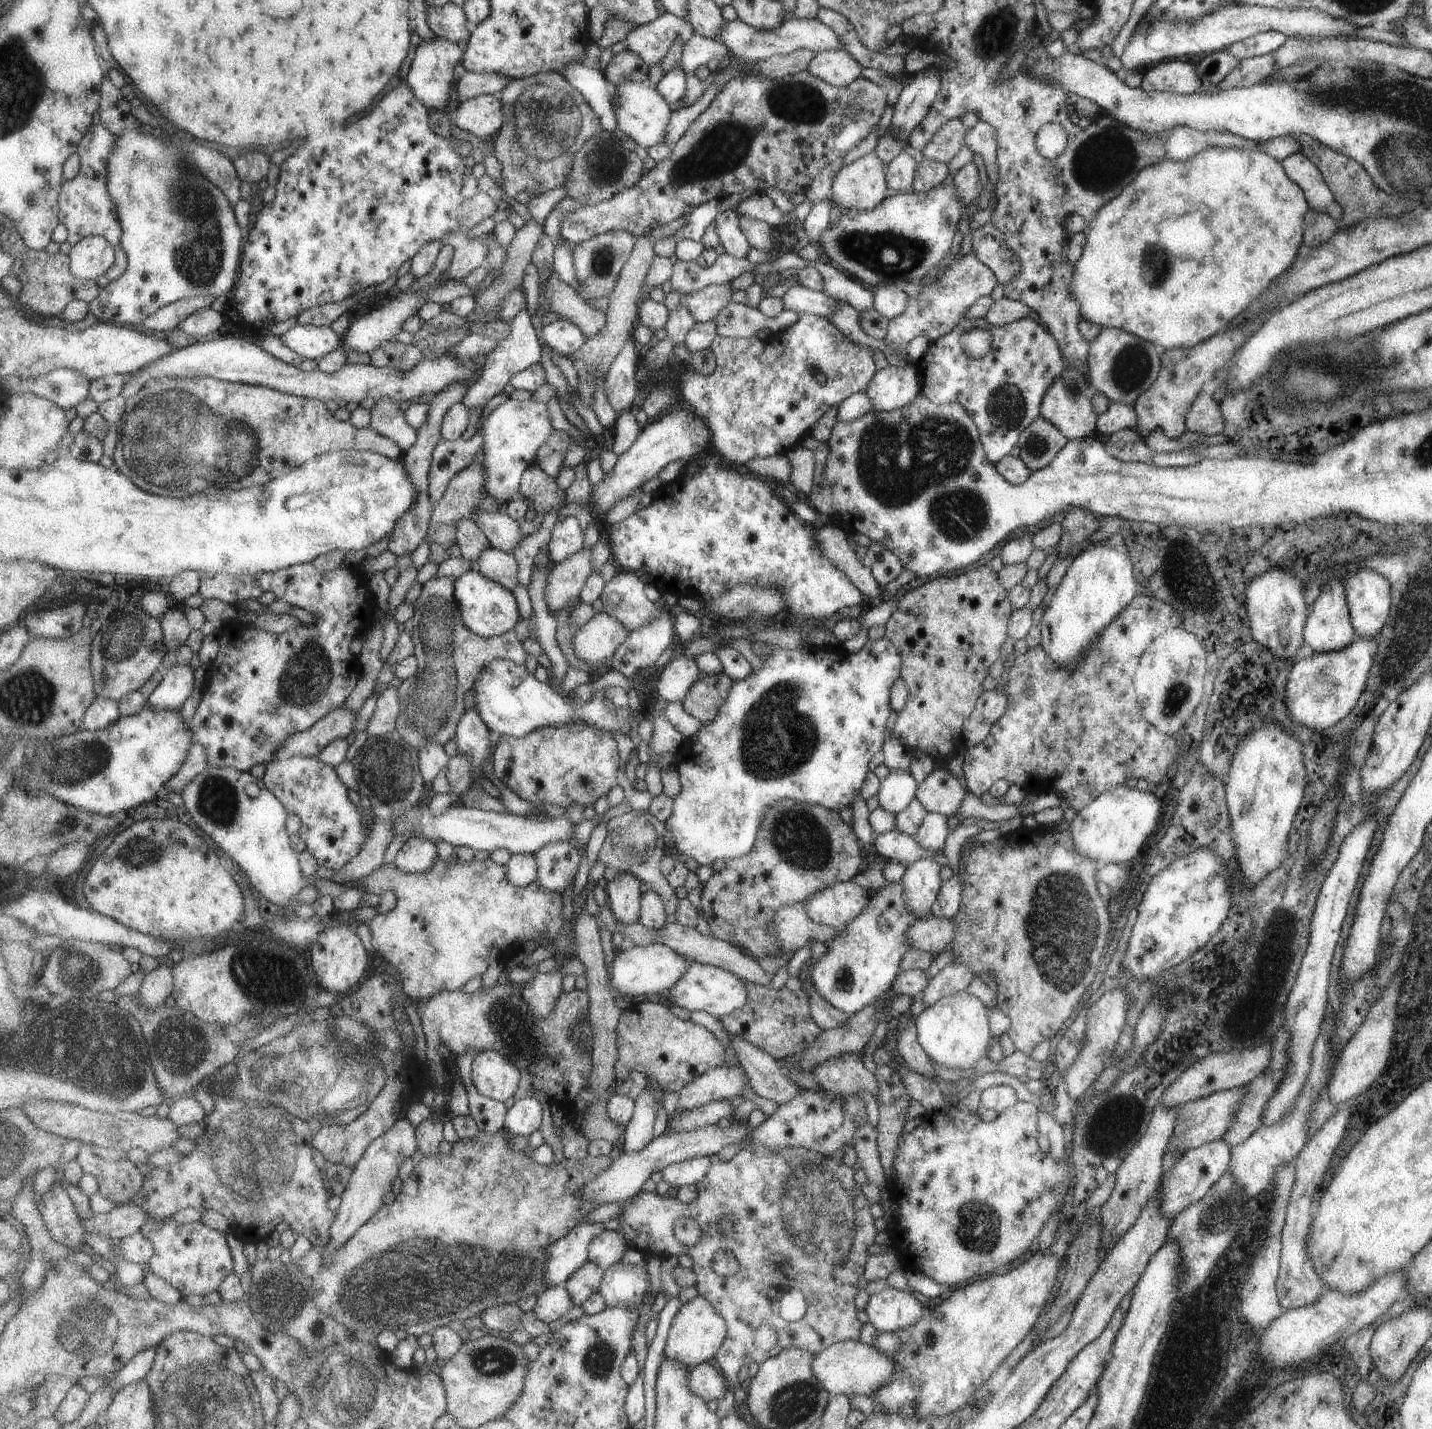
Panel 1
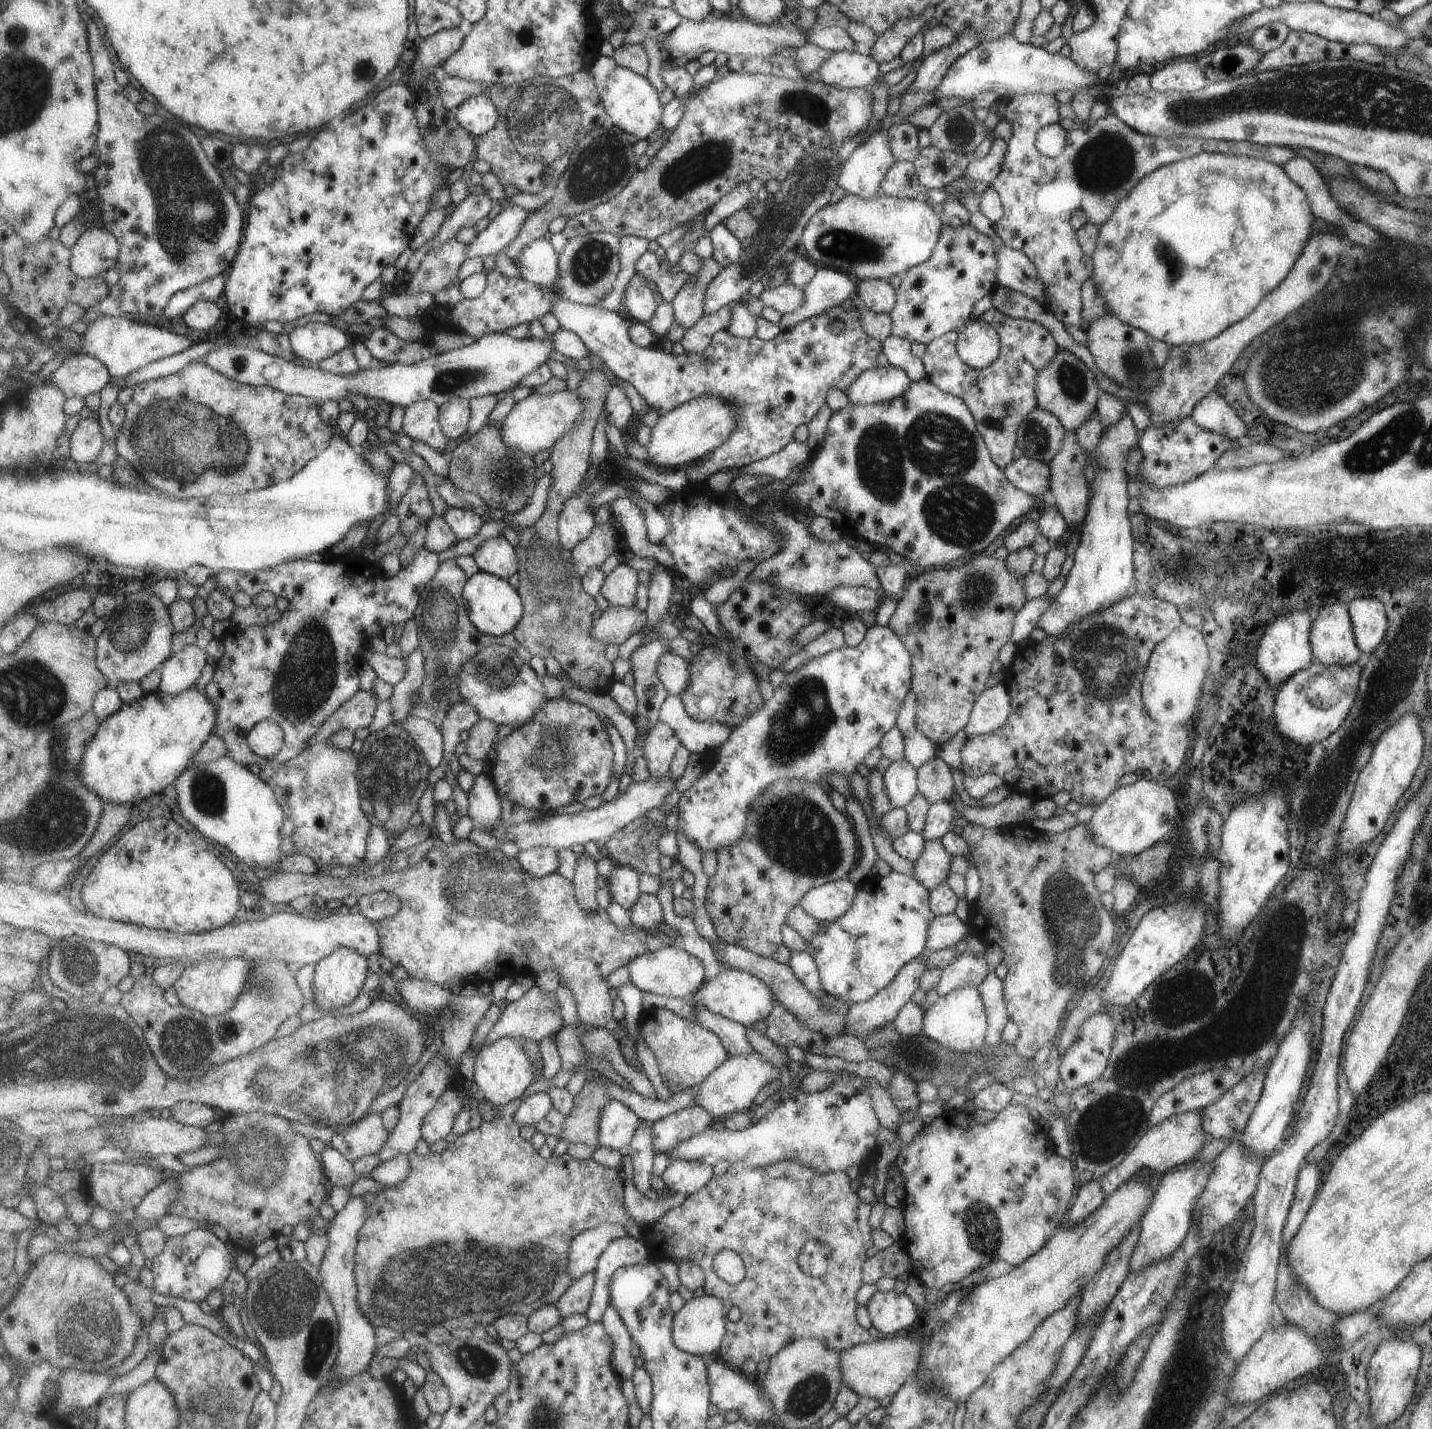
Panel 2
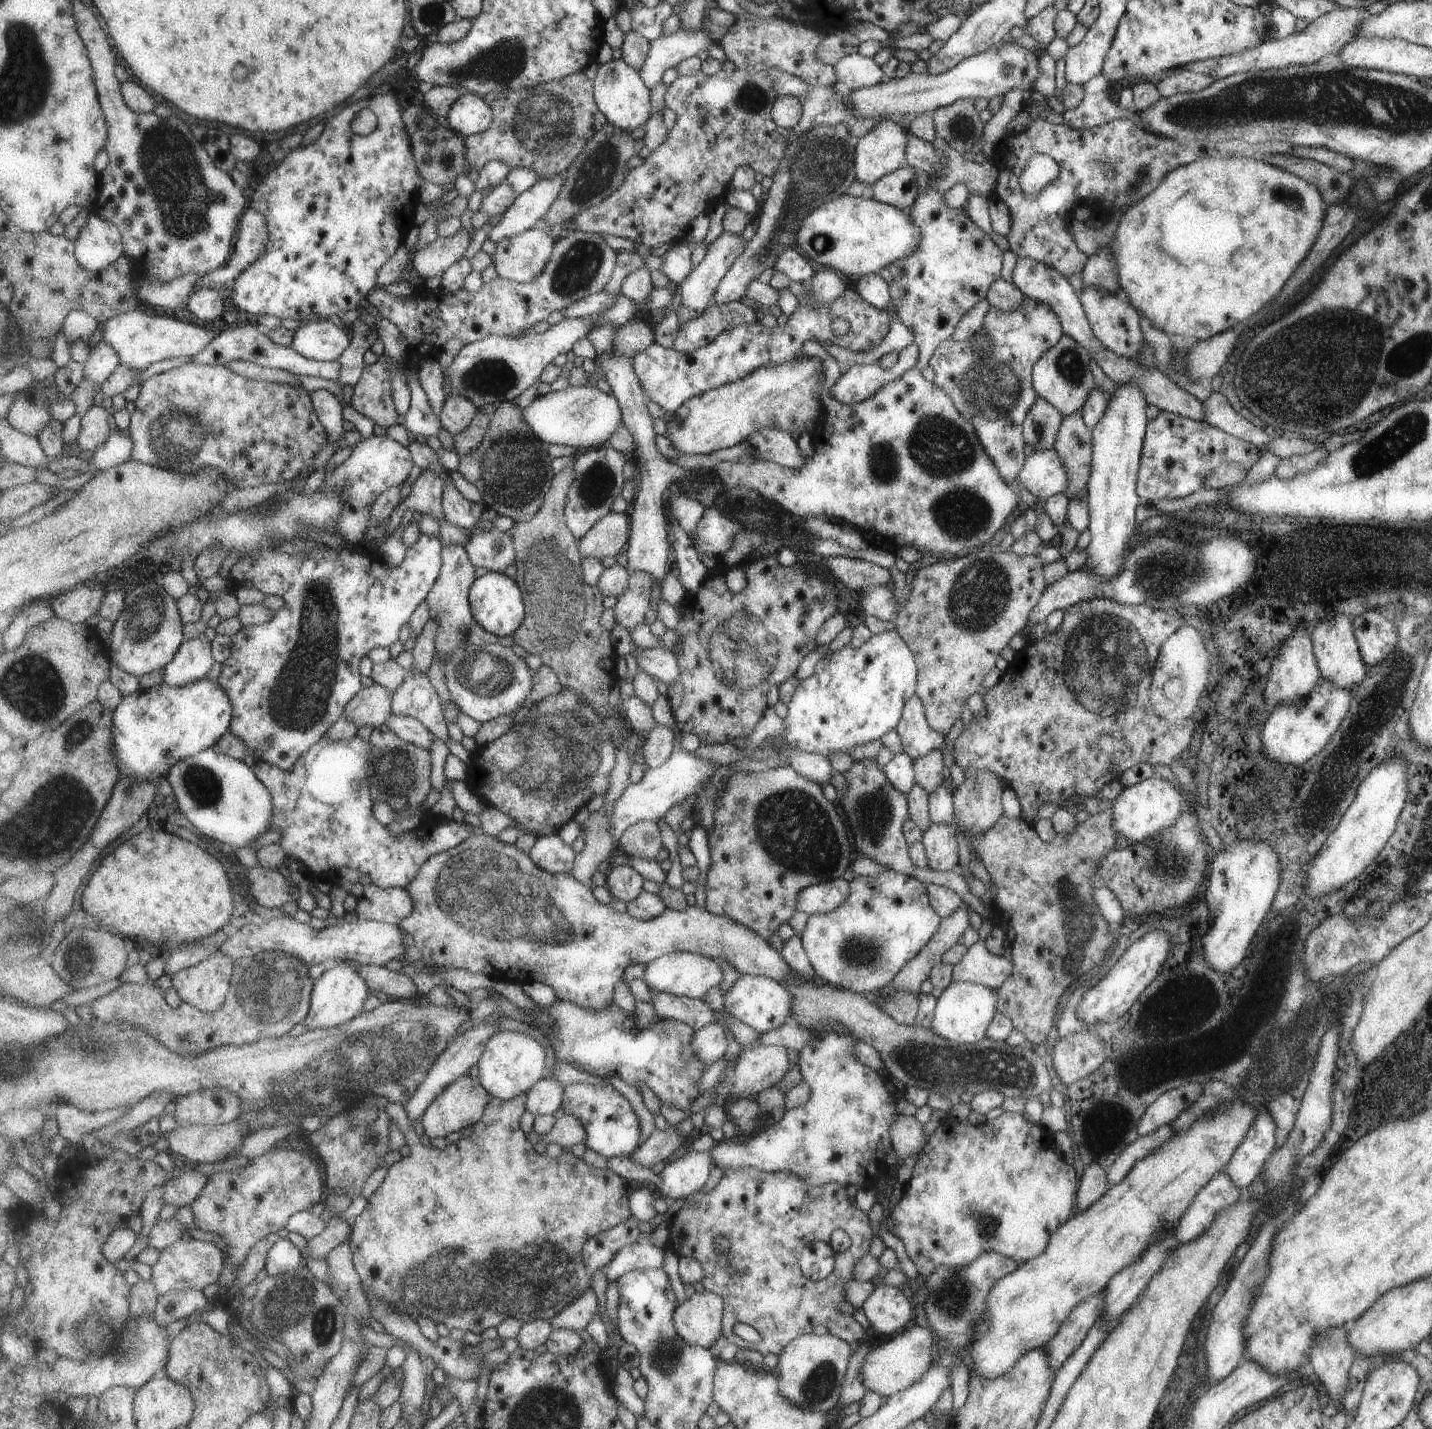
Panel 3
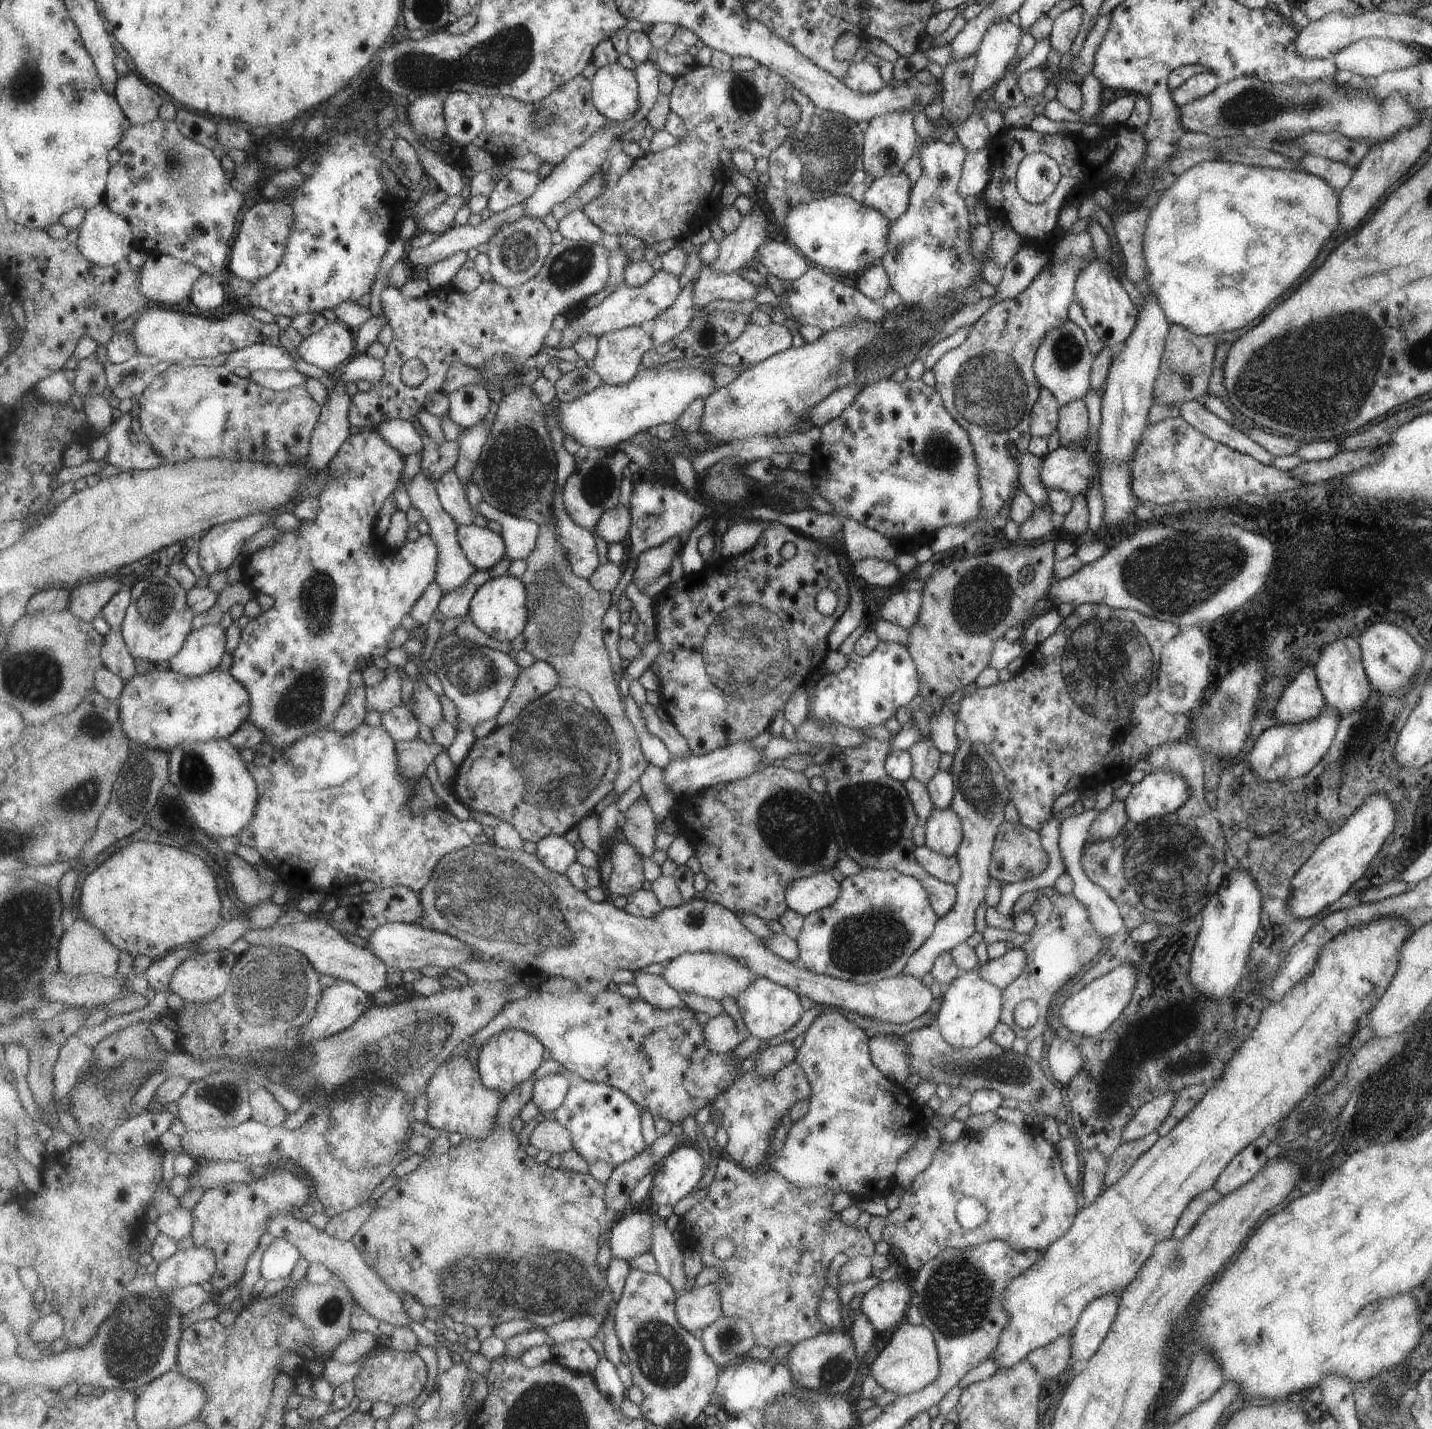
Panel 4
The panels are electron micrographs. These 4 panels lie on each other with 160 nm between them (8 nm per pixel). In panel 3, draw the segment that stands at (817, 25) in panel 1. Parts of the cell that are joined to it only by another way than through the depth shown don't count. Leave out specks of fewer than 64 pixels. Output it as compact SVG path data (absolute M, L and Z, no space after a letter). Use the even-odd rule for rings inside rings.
M679 28L675 34L664 37L661 36L652 41L647 60L640 68L639 72L642 74L646 85L653 90L659 84L659 81L663 78L663 74L665 74L669 68L677 68L680 62L687 60L690 56L704 56L707 52L707 48L709 48L711 44L717 44L717 41L713 41L707 31L685 31L684 29Z

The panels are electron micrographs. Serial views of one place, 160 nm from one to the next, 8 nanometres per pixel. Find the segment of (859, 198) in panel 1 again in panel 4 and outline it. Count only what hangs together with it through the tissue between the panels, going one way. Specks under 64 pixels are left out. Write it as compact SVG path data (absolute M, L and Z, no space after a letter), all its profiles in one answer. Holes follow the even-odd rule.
M901 110L877 116L868 121L865 132L862 133L862 169L867 176L877 179L884 175L897 175L918 149L918 136L914 129L914 112Z

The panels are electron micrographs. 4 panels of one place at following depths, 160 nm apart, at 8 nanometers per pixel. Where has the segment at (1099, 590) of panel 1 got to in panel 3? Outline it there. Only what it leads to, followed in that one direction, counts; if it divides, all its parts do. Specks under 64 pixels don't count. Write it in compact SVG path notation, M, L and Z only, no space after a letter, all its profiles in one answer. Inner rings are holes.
M1133 383L1115 386L1106 409L1098 424L1092 426L1093 454L1091 457L1090 481L1087 482L1088 527L1090 542L1085 548L1087 558L1084 569L1100 577L1118 575L1123 554L1129 546L1129 534L1135 528L1133 512L1139 504L1135 494L1135 474L1139 462L1139 450L1143 442L1145 422L1148 422L1145 407L1148 405L1142 390Z

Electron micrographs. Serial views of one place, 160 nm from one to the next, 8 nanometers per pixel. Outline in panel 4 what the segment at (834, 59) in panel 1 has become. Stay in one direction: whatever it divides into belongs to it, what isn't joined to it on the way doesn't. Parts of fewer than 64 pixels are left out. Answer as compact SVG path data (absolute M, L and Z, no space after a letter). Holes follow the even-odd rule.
M865 60L861 62L850 61L842 83L854 92L861 94L871 94L883 88L883 80L879 76L879 72L875 66L869 64Z

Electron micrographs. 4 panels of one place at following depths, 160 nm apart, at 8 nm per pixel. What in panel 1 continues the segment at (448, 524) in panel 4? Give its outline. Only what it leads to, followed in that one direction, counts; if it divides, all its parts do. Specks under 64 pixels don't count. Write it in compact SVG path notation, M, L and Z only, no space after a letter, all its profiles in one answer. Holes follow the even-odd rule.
M454 576L431 577L423 584L423 598L415 604L421 616L413 622L415 630L411 638L415 642L413 655L419 668L399 686L401 712L396 729L419 750L428 742L444 745L451 738L456 738L458 724L467 711L466 694L474 688L485 664L496 658L509 659L520 665L525 665L527 660L527 650L514 629L498 637L482 637L464 623L454 595L456 580ZM447 612L455 612L455 626L450 625L453 623L447 618Z

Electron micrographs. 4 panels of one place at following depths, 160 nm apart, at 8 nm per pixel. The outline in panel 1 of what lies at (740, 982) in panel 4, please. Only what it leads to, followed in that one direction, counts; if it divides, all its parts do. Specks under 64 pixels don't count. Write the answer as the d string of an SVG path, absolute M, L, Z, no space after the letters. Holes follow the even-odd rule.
M663 943L645 946L625 945L616 954L616 959L609 970L609 975L612 976L611 986L624 995L633 997L667 993L686 976L693 964L693 961L679 954L679 951Z

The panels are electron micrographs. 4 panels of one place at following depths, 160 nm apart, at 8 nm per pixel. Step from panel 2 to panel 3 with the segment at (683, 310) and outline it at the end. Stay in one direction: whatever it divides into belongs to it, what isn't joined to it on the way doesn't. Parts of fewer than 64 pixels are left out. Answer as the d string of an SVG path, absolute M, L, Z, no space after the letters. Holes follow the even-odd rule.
M724 231L706 249L705 258L679 285L682 304L699 313L705 311L721 280L745 252L748 241L741 234Z

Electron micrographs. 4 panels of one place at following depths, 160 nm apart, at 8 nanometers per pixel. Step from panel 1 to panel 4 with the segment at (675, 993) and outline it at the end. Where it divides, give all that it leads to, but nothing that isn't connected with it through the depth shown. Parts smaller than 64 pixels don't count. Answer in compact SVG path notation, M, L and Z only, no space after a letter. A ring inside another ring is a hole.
M764 977L757 978L751 986L747 986L737 996L737 1000L749 1032L761 1040L771 1040L773 1036L779 1036L789 1030L804 1012L800 1004L801 998L795 994L795 991Z

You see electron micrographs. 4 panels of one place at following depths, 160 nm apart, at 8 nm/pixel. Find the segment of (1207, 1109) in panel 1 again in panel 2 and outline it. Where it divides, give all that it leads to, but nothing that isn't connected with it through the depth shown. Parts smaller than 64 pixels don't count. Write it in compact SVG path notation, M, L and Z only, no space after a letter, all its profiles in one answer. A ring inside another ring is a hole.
M1197 1109L1186 1113L1172 1114L1158 1125L1148 1128L1138 1144L1126 1154L1126 1157L1117 1166L1114 1166L1109 1173L1100 1178L1099 1181L1105 1196L1111 1194L1120 1184L1131 1179L1140 1169L1165 1173L1171 1168L1191 1161L1194 1154L1207 1141L1207 1134L1202 1129L1201 1111L1202 1109Z

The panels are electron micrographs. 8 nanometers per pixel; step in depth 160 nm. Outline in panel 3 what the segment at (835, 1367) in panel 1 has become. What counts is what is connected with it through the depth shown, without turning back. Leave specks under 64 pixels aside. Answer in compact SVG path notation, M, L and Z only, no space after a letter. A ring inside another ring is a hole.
M911 1324L907 1330L885 1344L879 1344L864 1356L862 1368L862 1382L865 1390L876 1392L880 1397L891 1396L908 1386L919 1382L931 1365L931 1344L933 1336L925 1327Z

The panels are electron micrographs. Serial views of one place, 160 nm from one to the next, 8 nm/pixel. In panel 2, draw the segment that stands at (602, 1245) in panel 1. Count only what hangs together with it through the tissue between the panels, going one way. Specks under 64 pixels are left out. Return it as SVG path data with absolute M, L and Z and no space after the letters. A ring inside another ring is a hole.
M623 1237L612 1240L599 1257L595 1269L596 1285L592 1294L590 1309L585 1314L588 1322L601 1323L605 1311L612 1305L611 1281L618 1268L635 1266L651 1258L650 1248L646 1242L633 1237Z

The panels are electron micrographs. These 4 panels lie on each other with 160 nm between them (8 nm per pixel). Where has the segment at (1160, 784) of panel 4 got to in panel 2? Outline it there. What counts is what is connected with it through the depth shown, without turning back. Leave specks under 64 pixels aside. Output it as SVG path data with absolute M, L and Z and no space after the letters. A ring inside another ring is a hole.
M1139 778L1133 784L1118 786L1099 808L1093 812L1088 826L1088 837L1108 848L1113 855L1130 857L1147 850L1151 844L1164 840L1177 822L1177 800L1171 790L1155 784L1153 779Z

